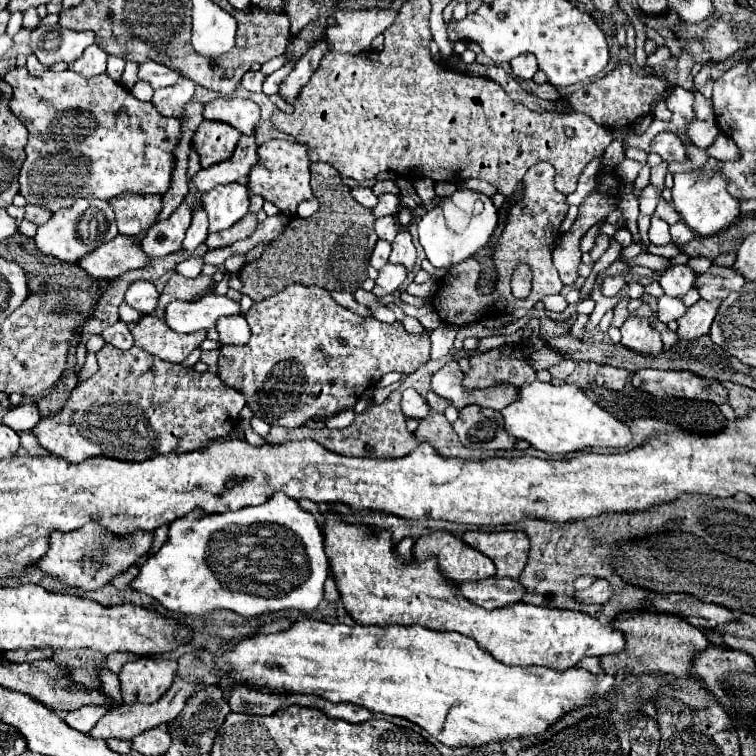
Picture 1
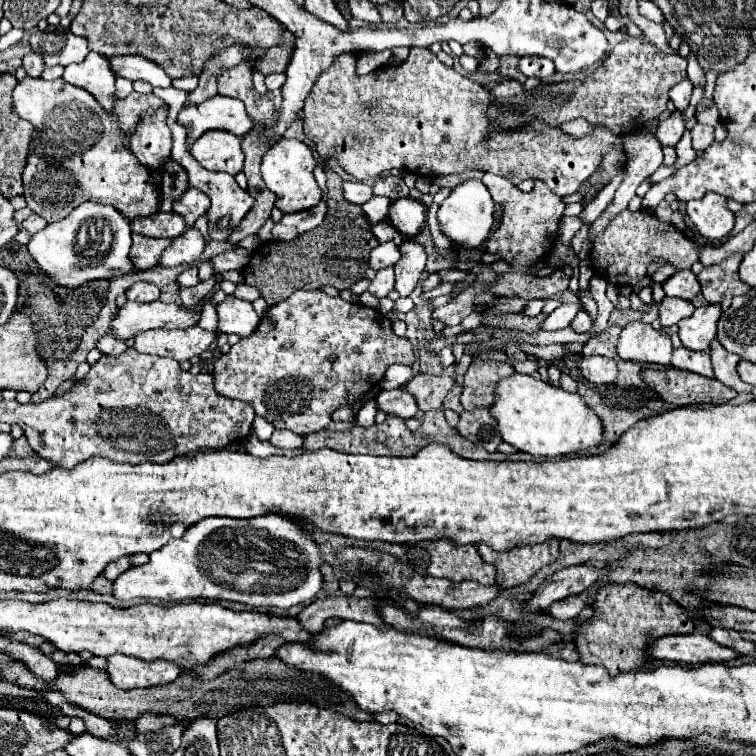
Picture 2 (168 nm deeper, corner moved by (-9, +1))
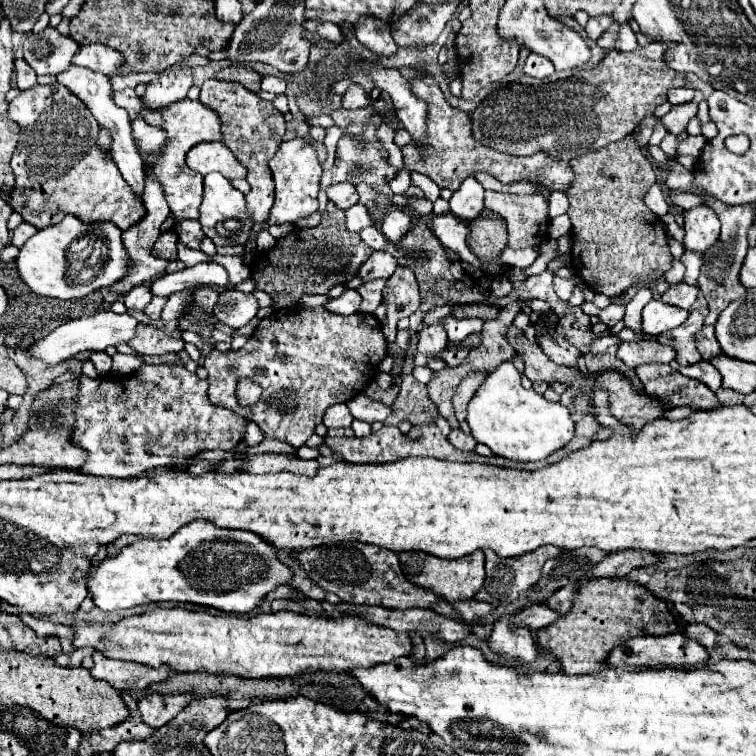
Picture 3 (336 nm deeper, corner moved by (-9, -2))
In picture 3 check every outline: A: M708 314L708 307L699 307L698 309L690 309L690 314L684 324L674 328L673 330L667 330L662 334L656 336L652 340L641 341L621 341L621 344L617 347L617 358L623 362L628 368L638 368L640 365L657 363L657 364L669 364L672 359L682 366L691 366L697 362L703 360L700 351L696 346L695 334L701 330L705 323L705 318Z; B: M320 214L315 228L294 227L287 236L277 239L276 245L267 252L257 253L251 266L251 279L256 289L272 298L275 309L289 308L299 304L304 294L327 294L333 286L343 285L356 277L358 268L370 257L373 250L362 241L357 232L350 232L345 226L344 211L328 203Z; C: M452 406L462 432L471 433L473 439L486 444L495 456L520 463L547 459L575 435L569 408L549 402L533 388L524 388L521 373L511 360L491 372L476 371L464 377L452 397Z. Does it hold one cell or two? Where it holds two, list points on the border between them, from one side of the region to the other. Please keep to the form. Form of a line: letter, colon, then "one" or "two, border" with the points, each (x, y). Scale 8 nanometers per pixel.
A: two, border (653, 338), (660, 343), (669, 345), (675, 352), (675, 358)
B: one
C: two, border (487, 373), (467, 402), (465, 421), (470, 432)

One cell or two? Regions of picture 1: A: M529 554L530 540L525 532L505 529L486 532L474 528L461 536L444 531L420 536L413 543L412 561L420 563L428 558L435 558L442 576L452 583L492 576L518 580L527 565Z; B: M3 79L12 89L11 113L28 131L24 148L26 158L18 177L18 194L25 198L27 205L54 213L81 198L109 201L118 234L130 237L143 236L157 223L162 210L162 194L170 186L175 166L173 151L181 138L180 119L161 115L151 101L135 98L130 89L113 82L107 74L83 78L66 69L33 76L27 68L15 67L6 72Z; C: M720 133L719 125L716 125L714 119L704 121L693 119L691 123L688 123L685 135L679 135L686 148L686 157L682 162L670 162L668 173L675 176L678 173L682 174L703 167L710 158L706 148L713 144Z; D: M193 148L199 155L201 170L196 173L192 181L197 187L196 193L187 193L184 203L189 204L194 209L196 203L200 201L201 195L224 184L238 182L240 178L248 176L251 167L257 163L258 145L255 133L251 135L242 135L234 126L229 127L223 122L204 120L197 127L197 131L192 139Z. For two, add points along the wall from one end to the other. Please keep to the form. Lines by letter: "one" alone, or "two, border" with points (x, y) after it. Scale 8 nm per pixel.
A: two, border (461, 536), (472, 548), (486, 555), (491, 560), (495, 568), (494, 575)
B: two, border (161, 195), (127, 192), (115, 196), (109, 201)
C: two, border (686, 135), (690, 142), (705, 149)
D: two, border (242, 135), (229, 157), (201, 169)

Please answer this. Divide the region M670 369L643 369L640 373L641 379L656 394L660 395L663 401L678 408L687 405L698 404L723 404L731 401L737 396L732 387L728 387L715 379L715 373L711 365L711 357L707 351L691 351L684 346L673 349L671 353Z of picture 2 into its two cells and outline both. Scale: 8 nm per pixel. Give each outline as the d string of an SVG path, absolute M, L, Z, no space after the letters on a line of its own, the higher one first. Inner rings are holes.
M684 346L673 349L670 365L673 368L687 370L706 377L715 376L711 357L707 351L691 351Z
M676 368L643 369L640 375L647 387L675 408L698 404L723 404L737 396L735 389L717 381L715 376L706 377Z

